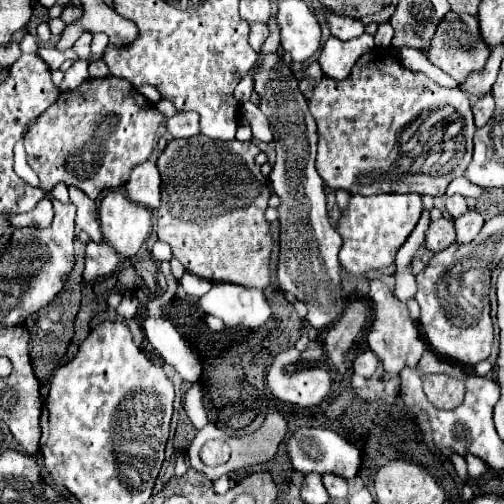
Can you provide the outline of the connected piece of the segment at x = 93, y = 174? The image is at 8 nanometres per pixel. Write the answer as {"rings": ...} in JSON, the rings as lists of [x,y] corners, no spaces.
{"rings":[[[108,75],[108,77],[104,77],[104,79],[88,79],[88,81],[84,81],[78,89],[60,93],[60,97],[56,99],[56,103],[50,105],[50,107],[36,119],[36,123],[26,131],[26,135],[24,135],[24,147],[26,147],[26,153],[28,153],[28,163],[30,163],[30,167],[32,167],[32,169],[36,171],[36,175],[40,177],[40,189],[42,189],[42,191],[50,193],[58,183],[64,183],[66,187],[76,187],[76,189],[84,191],[90,199],[96,199],[104,189],[118,189],[118,187],[122,187],[122,185],[130,179],[130,171],[132,171],[138,163],[146,161],[146,159],[154,153],[158,129],[160,129],[162,123],[164,123],[164,115],[156,109],[156,105],[154,105],[152,101],[148,101],[144,95],[140,95],[126,79]]]}

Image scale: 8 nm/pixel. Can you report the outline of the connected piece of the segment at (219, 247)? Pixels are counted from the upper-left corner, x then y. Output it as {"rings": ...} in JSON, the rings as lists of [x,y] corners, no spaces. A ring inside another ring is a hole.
{"rings":[[[202,137],[172,139],[172,141],[166,145],[166,149],[160,153],[160,157],[158,157],[156,163],[158,163],[158,171],[162,173],[162,205],[160,205],[160,209],[156,211],[156,233],[158,233],[158,239],[160,239],[160,241],[170,243],[174,257],[176,257],[190,273],[194,273],[194,275],[198,275],[198,277],[202,277],[202,279],[208,279],[208,281],[212,281],[212,283],[236,283],[236,285],[258,287],[258,289],[264,289],[264,287],[270,285],[270,279],[272,279],[270,255],[272,255],[274,239],[272,239],[272,227],[270,227],[270,223],[266,221],[264,211],[268,209],[268,199],[270,199],[270,195],[272,195],[272,189],[270,189],[266,177],[260,173],[260,165],[254,161],[254,157],[256,157],[258,153],[260,153],[260,147],[254,145],[252,141],[242,143],[242,141],[236,141],[236,139],[234,139],[234,141],[228,141],[228,143],[220,143],[220,147],[218,147],[218,145],[212,143],[212,141],[210,141],[210,145],[204,143]],[[230,155],[234,155],[234,159],[230,159],[230,161],[226,163],[224,159],[230,157]]]}

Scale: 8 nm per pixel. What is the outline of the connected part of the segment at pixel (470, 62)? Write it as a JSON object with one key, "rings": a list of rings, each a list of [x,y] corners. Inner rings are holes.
{"rings":[[[452,11],[444,17],[440,27],[436,29],[436,35],[432,37],[432,47],[426,53],[426,57],[436,67],[440,67],[442,71],[446,71],[448,75],[452,75],[458,81],[464,81],[474,71],[482,71],[484,65],[486,65],[488,55],[490,55],[490,47],[482,39],[478,17],[458,15],[458,13],[452,13]]]}

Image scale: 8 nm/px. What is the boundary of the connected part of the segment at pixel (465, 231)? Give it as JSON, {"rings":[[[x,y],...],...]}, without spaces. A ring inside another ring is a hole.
{"rings":[[[468,211],[464,217],[454,219],[456,225],[456,243],[470,243],[482,229],[484,221],[478,211]]]}

